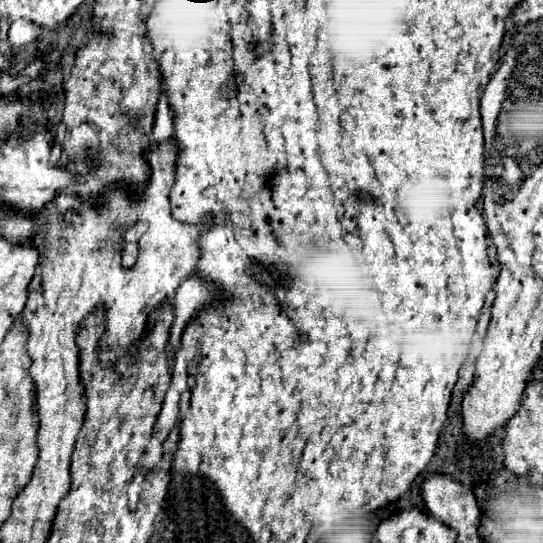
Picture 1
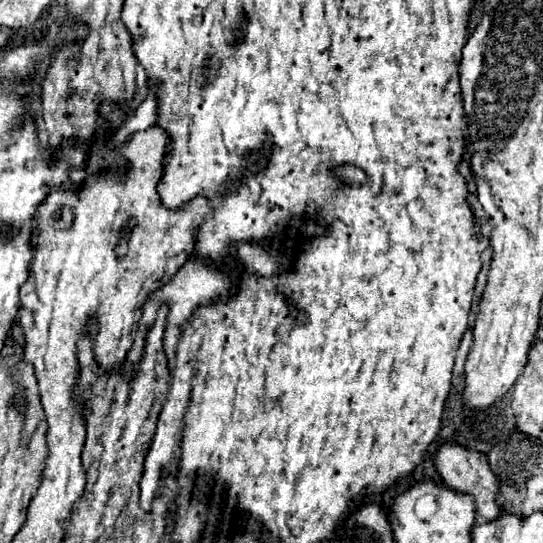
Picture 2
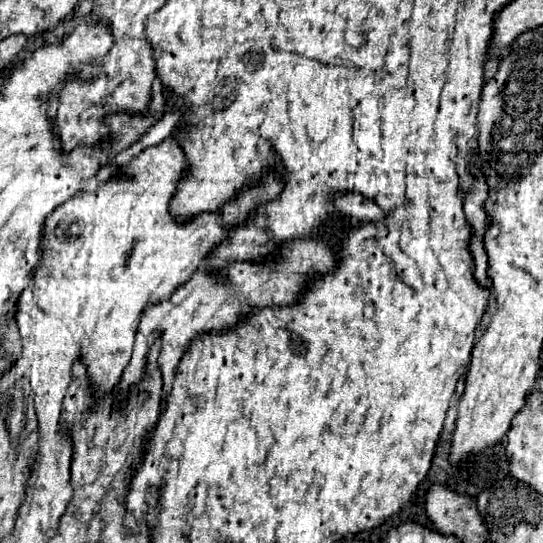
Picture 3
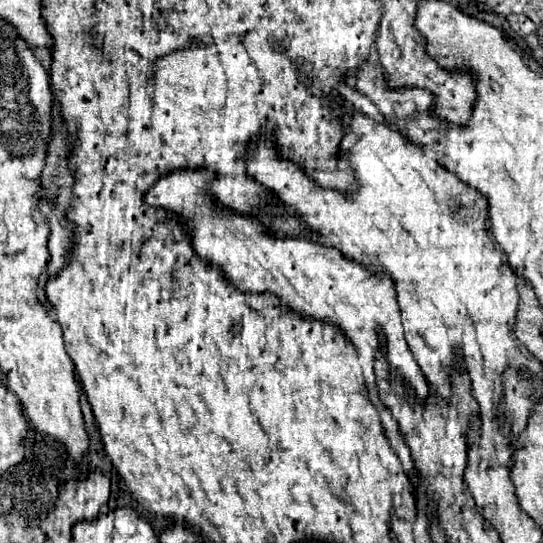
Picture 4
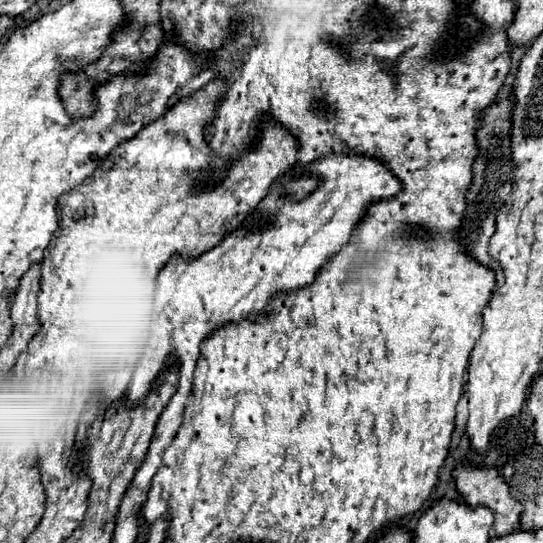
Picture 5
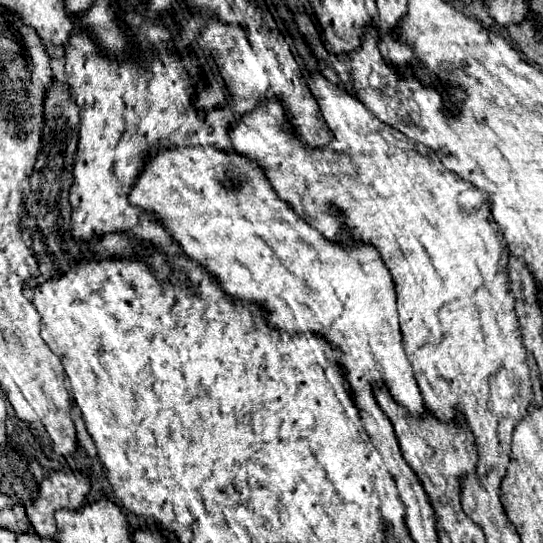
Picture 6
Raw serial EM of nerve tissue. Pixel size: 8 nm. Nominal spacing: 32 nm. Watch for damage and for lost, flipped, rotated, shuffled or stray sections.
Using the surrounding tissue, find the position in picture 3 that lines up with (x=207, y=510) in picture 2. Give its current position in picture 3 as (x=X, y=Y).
(x=191, y=531)

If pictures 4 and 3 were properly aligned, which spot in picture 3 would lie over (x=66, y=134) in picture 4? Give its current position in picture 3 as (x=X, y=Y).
(x=466, y=150)

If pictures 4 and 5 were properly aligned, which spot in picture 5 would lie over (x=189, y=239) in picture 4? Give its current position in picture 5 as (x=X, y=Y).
(x=351, y=226)

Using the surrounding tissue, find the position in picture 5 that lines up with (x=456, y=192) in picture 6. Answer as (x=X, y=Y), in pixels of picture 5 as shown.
(x=90, y=198)

